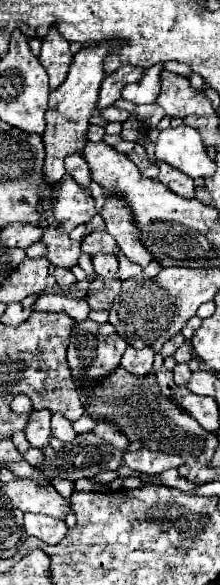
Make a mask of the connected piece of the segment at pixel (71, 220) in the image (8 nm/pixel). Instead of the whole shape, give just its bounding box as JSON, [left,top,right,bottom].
[52,175,96,233]

